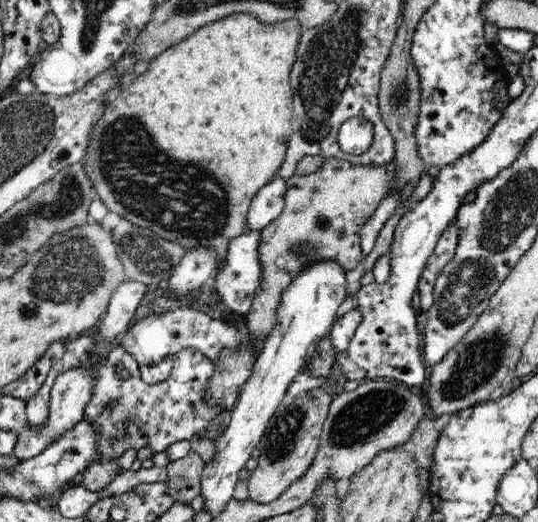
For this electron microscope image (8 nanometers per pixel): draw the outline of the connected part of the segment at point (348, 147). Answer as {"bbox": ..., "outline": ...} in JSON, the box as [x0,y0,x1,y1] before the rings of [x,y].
{"bbox":[337,117,373,154],"outline":[[[351,117],[338,129],[337,142],[343,152],[362,154],[372,143],[373,127],[365,117]]]}

